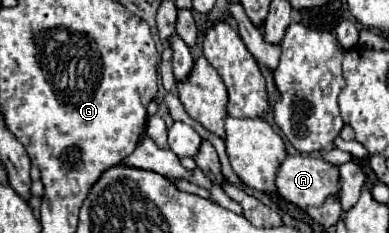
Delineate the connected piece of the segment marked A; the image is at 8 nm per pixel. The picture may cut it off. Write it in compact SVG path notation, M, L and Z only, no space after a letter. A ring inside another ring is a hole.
M295 154L295 156L287 156L281 162L277 176L275 176L275 186L277 186L277 194L283 200L299 208L321 206L327 196L339 194L339 172L335 166L327 164L323 158L309 156L309 154Z

